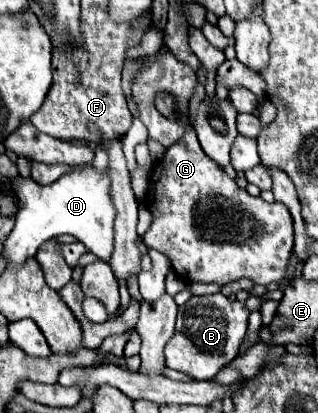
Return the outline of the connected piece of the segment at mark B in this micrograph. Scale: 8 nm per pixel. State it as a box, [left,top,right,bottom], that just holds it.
[165,293,249,381]

